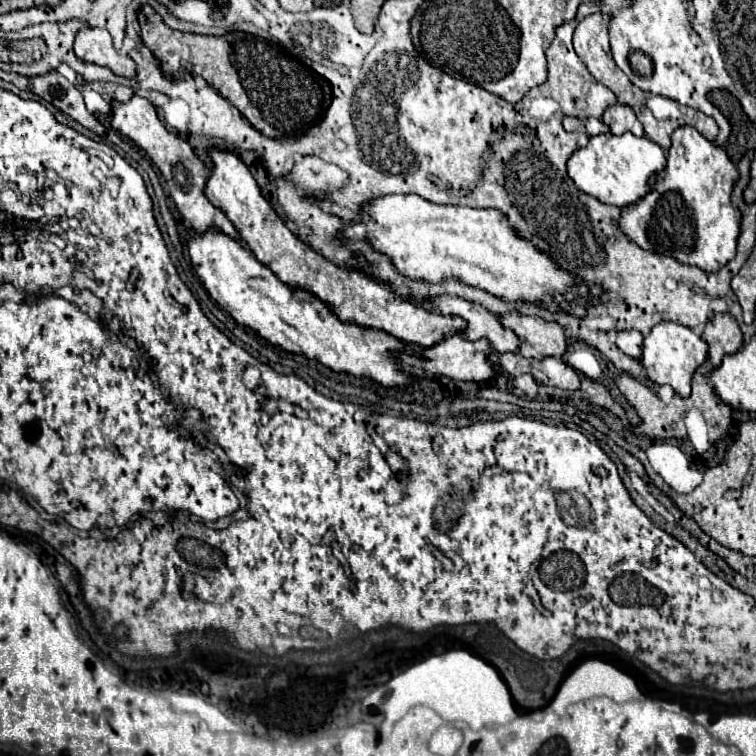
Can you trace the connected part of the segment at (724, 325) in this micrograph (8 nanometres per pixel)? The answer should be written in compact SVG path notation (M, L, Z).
M729 314L713 316L707 322L705 332L703 332L701 338L709 346L709 356L703 362L703 366L697 370L703 376L707 376L711 370L719 368L723 356L735 354L743 346L743 334L741 334L737 322Z

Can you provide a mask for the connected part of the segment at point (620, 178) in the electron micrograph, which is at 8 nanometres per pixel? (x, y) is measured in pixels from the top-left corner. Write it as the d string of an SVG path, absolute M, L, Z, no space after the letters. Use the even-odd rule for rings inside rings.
M599 134L589 138L589 144L577 150L569 162L567 172L577 188L589 196L595 196L603 204L631 206L639 202L647 192L651 192L651 176L663 176L665 172L665 152L649 138L637 138L633 134Z

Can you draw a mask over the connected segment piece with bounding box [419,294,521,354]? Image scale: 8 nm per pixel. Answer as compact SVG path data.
M447 294L437 296L435 300L419 302L419 304L427 310L449 314L449 316L461 316L463 320L467 320L467 330L463 332L463 336L469 340L487 338L493 344L493 348L501 354L503 352L519 352L521 342L513 334L513 330L505 328L501 324L499 316L495 316L481 304L475 304L475 302L469 302L463 298L453 298Z

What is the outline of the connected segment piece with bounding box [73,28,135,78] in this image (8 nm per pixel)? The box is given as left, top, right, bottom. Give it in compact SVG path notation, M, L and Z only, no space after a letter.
M81 28L73 50L83 62L109 68L113 74L123 78L135 76L135 62L113 50L111 34L105 28Z

